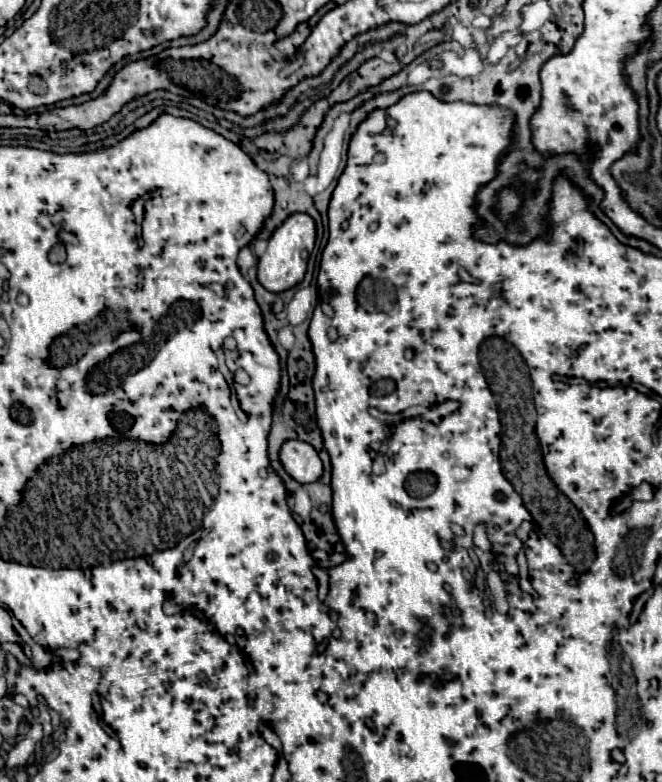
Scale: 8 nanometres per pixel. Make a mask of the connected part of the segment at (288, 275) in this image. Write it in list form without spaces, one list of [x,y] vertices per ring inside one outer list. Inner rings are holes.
[[[291,214],[285,222],[273,230],[269,236],[269,250],[259,258],[257,280],[269,292],[283,292],[295,284],[299,284],[305,276],[307,262],[303,260],[301,252],[305,248],[313,248],[315,244],[315,222],[309,214]]]

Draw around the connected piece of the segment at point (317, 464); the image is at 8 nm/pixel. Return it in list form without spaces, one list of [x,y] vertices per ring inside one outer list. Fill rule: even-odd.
[[[287,440],[281,446],[279,460],[285,468],[285,472],[295,478],[301,484],[315,482],[321,476],[321,458],[313,450],[313,446],[299,442],[299,440]]]

